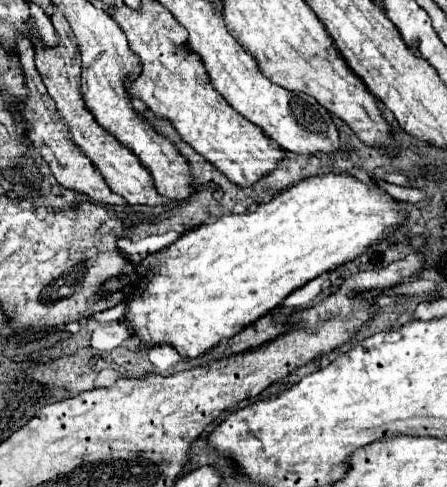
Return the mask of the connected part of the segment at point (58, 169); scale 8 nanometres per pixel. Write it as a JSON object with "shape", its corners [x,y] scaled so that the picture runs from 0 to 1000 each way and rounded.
{"shape":[[[40,74],[40,115],[45,115],[45,131],[54,144],[54,160],[58,160],[58,177],[67,181],[67,197],[63,205],[49,214],[45,238],[58,246],[58,263],[63,263],[63,279],[72,287],[72,296],[85,304],[89,320],[103,329],[103,337],[112,341],[121,366],[152,390],[170,390],[183,394],[201,407],[210,407],[210,415],[219,419],[264,419],[264,423],[282,423],[282,411],[273,402],[260,402],[246,382],[237,378],[237,370],[228,366],[228,357],[210,345],[210,337],[197,329],[197,320],[188,320],[188,312],[166,296],[157,267],[148,263],[143,246],[130,238],[125,214],[121,205],[107,197],[103,177],[76,136],[76,94],[67,90],[67,82],[58,82],[54,74]]]}

